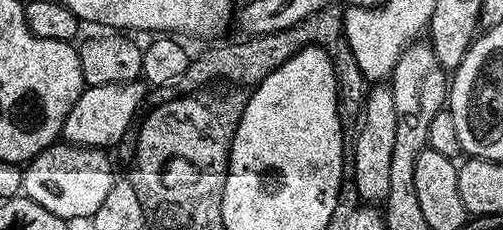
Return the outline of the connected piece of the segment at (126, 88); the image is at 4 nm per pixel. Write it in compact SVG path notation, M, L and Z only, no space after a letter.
M141 80L83 88L80 99L76 99L72 111L68 111L68 119L64 119L61 140L71 145L83 145L86 149L109 150L109 145L116 144L129 131L130 124L131 129L135 124L138 108L142 105L142 89Z

